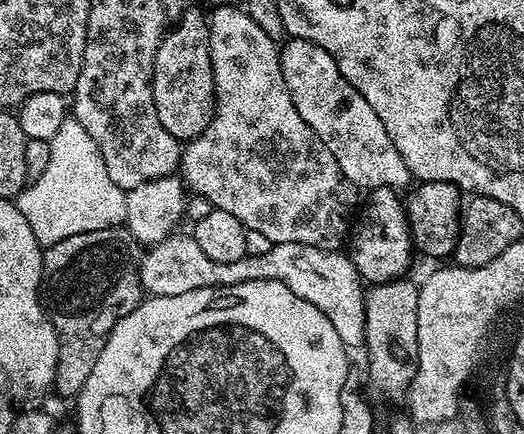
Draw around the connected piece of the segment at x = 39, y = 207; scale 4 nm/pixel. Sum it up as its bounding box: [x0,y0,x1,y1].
[16,116,126,248]

